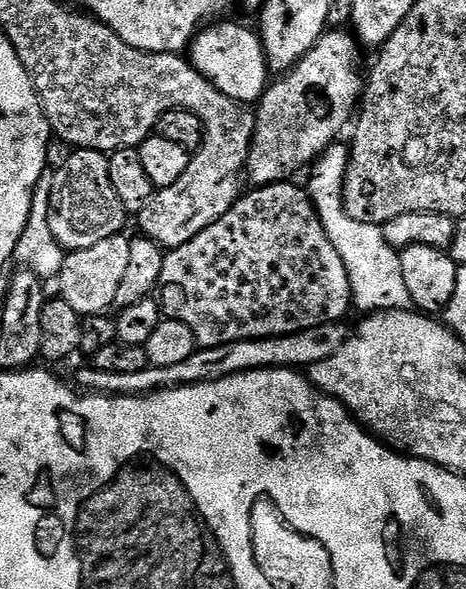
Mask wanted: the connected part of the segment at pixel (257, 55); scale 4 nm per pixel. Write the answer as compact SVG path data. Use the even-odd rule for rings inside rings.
M234 23L218 24L203 28L192 40L188 49L189 60L220 92L242 104L255 104L267 90L266 77L270 75L259 34Z

